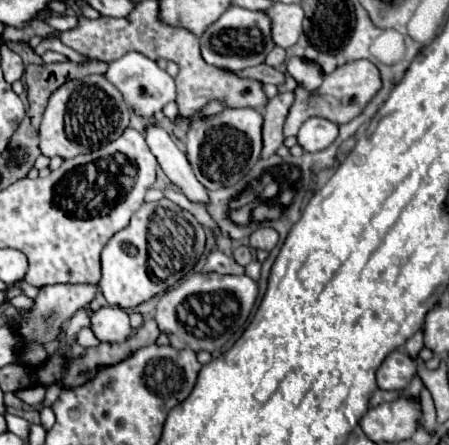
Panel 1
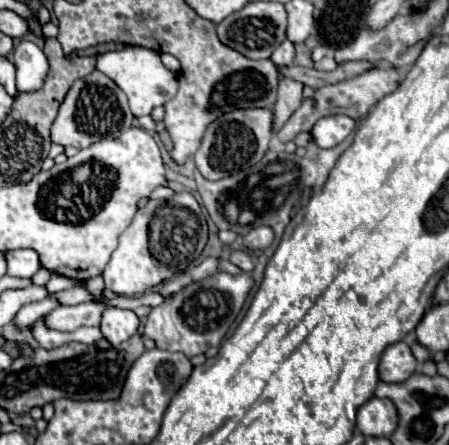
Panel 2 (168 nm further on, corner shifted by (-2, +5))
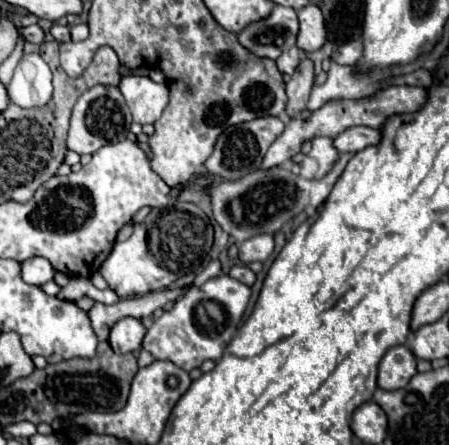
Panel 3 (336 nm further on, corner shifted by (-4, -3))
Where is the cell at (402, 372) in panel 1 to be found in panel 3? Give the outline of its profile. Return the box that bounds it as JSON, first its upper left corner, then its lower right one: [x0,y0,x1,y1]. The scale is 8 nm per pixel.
[378,346,416,390]

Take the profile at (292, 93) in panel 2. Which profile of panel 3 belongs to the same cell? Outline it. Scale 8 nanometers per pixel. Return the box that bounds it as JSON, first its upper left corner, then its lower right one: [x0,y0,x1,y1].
[286,58,314,118]

